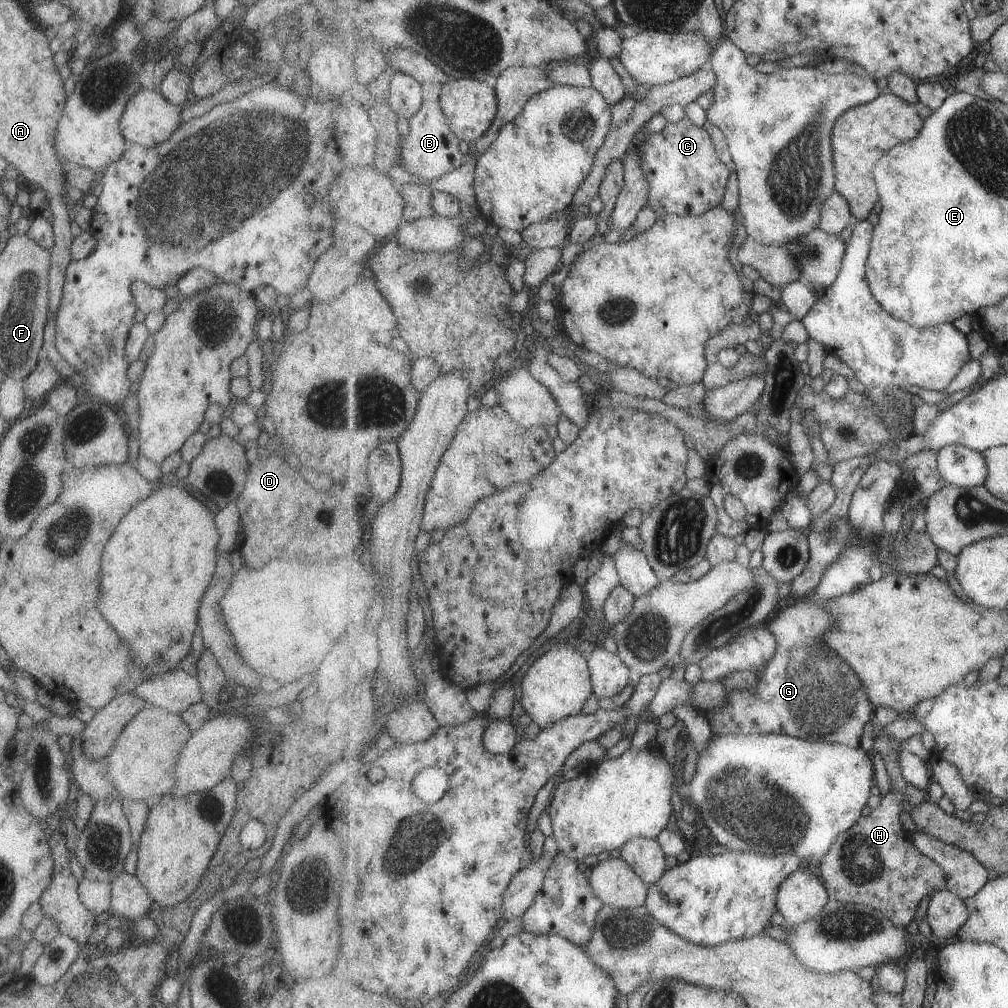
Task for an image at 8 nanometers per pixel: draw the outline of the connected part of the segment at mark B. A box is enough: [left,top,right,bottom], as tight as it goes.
[401,102,466,182]

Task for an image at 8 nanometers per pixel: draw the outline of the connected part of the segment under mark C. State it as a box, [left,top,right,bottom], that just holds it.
[641,117,731,218]

